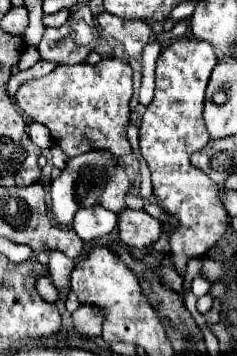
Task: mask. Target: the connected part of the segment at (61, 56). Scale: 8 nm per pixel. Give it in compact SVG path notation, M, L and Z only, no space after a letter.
M63 25L57 29L45 29L43 39L37 45L37 51L43 61L55 65L75 65L75 63L83 63L97 45L99 45L99 33L95 33L91 45L77 47L69 37L69 25Z

